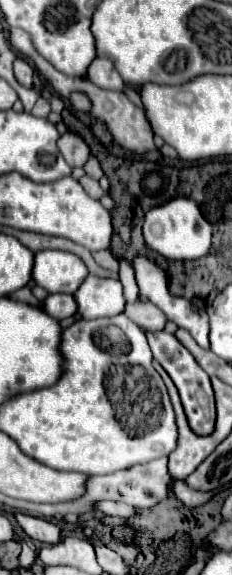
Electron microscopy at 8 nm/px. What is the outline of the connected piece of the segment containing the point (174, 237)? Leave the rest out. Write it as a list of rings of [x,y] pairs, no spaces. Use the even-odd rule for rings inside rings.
[[[175,197],[145,213],[143,219],[145,245],[170,261],[195,261],[211,249],[211,223],[203,217],[199,205],[189,197]]]

